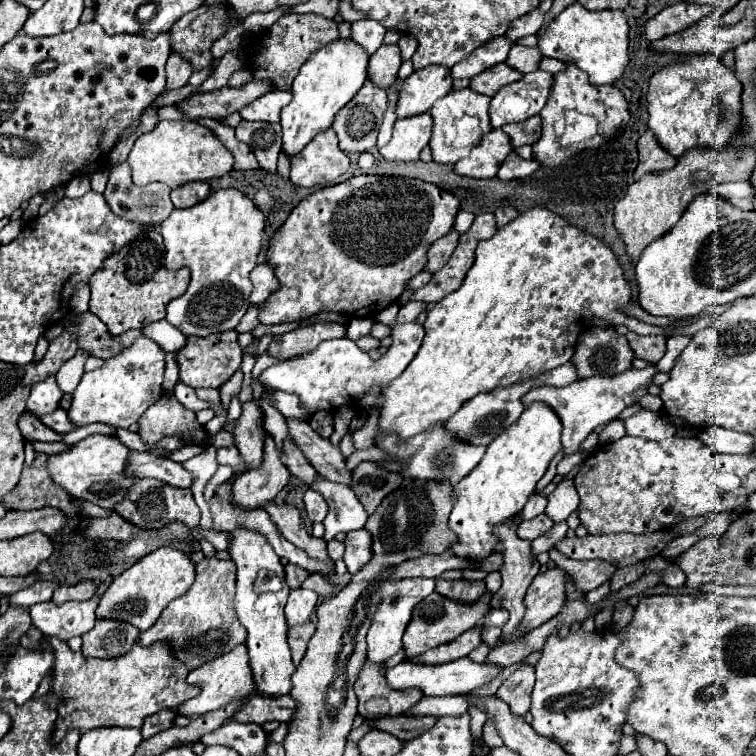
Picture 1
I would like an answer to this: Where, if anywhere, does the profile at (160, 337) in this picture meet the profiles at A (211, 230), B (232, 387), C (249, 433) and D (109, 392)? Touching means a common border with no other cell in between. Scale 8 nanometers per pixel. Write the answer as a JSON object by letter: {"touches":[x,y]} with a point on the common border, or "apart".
{"A":{"touches":[175,327]},"B":"apart","C":"apart","D":{"touches":[155,341]}}

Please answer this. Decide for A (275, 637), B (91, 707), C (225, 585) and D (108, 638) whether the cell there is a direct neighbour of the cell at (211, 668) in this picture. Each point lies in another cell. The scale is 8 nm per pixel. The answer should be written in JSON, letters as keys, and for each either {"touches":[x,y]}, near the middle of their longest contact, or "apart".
{"A":{"touches":[250,667]},"B":{"touches":[191,697]},"C":{"touches":[216,657]},"D":"apart"}

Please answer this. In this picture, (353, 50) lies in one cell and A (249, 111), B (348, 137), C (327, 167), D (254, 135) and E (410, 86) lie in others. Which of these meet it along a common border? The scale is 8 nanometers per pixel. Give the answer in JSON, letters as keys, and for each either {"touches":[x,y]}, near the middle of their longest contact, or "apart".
{"A":{"touches":[285,105]},"B":{"touches":[347,103]},"C":{"touches":[310,141]},"D":{"touches":[281,136]},"E":"apart"}

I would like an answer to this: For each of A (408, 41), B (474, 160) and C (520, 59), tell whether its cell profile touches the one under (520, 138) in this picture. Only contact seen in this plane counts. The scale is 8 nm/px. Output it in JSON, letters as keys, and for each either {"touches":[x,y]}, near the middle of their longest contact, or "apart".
{"A":"apart","B":{"touches":[508,137]},"C":"apart"}

